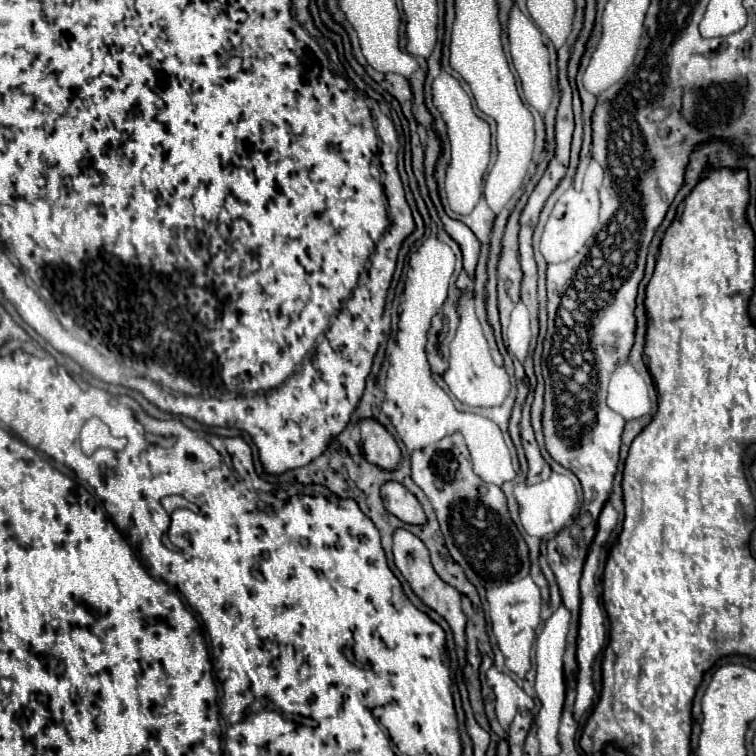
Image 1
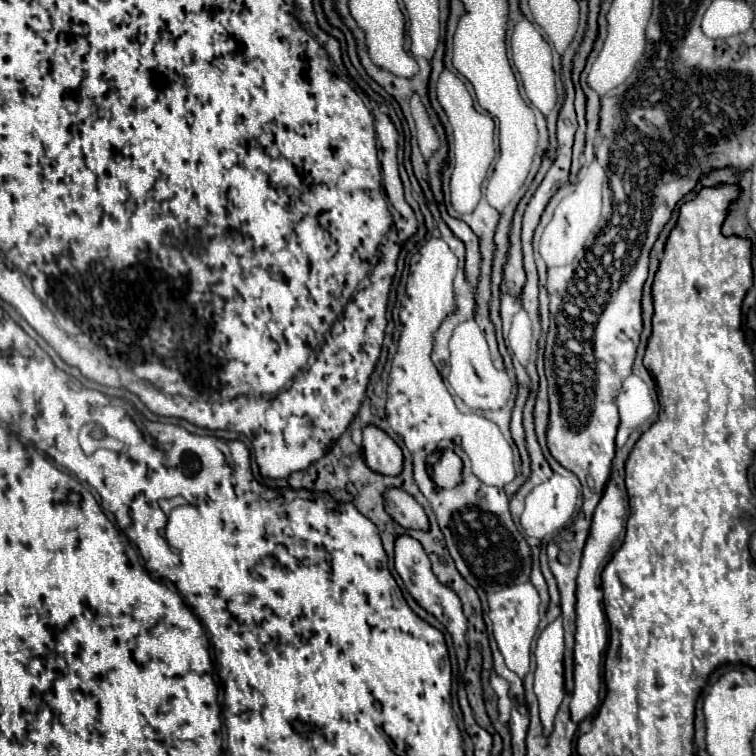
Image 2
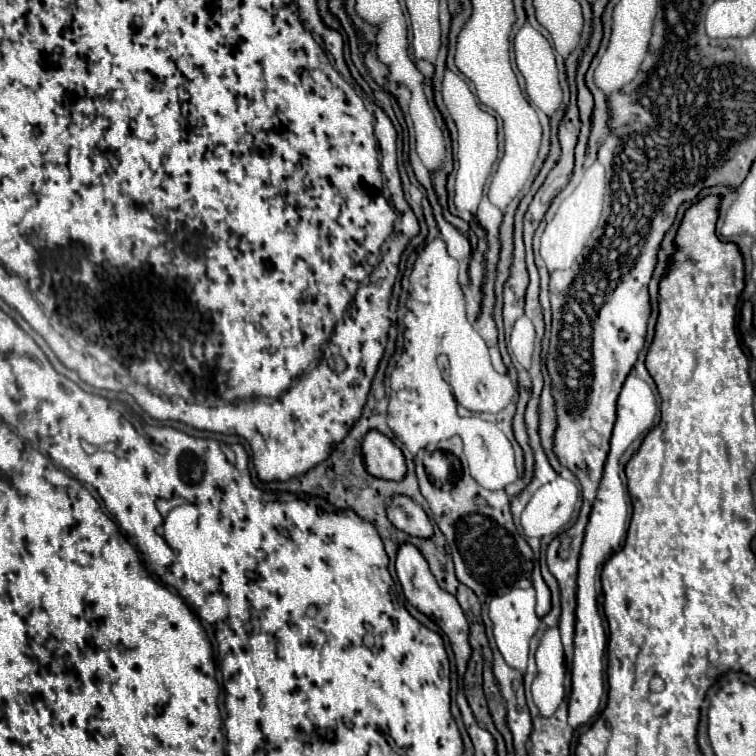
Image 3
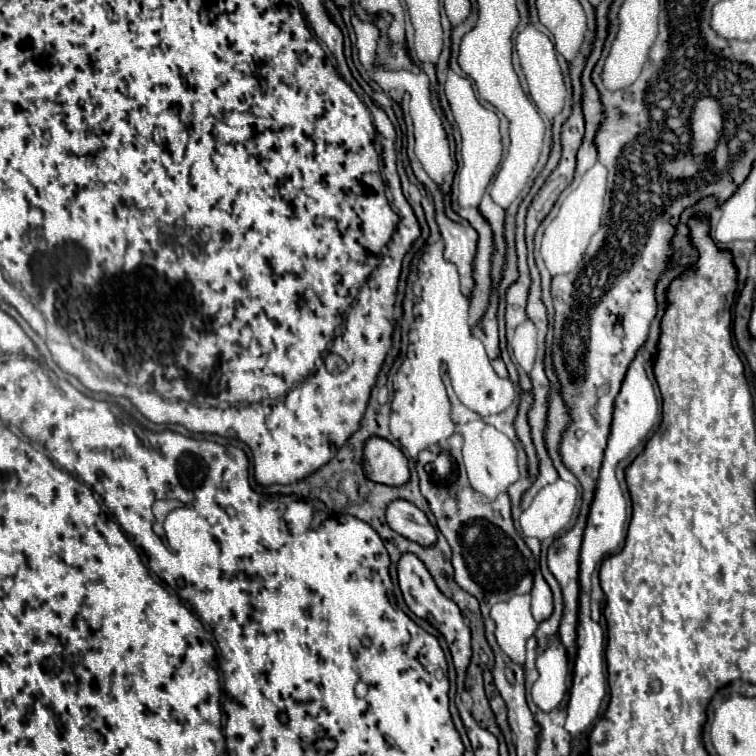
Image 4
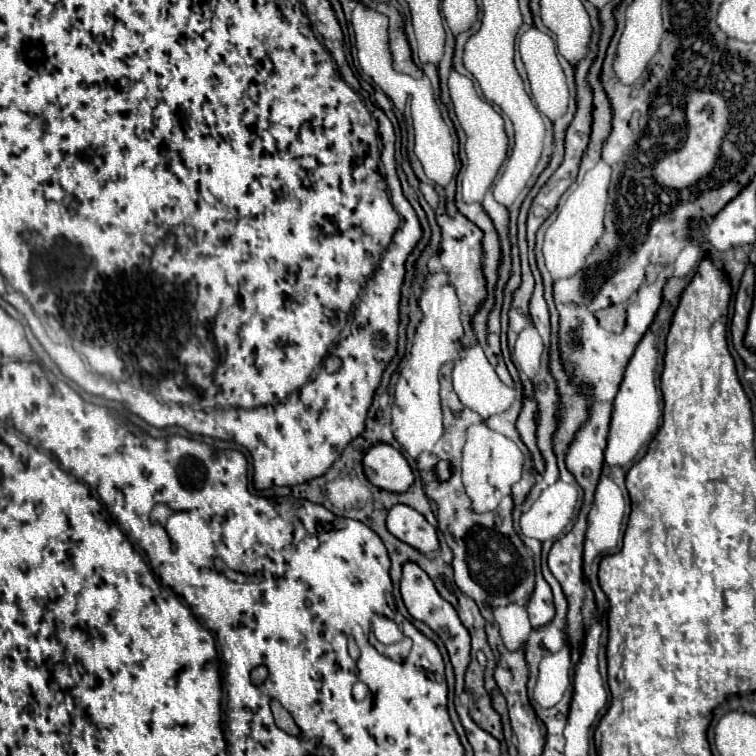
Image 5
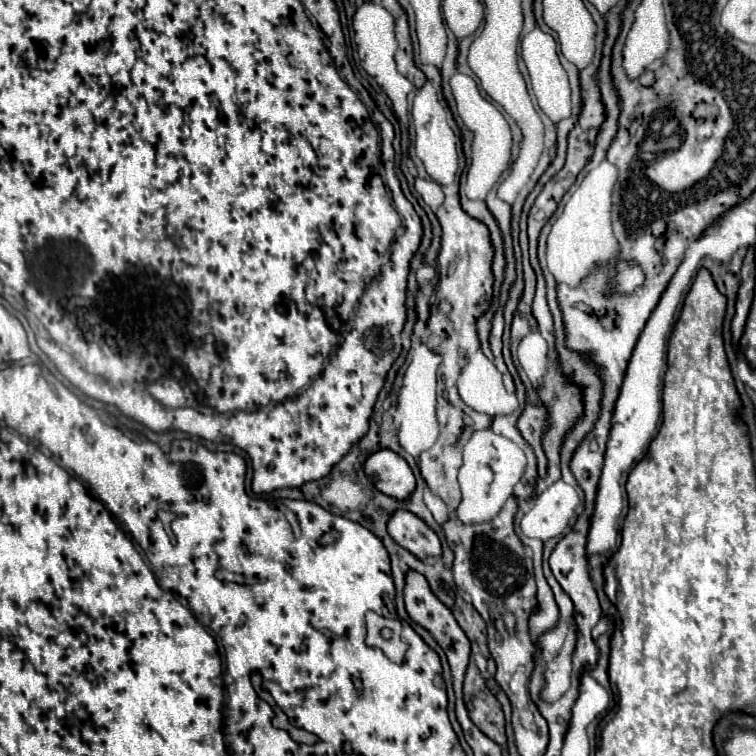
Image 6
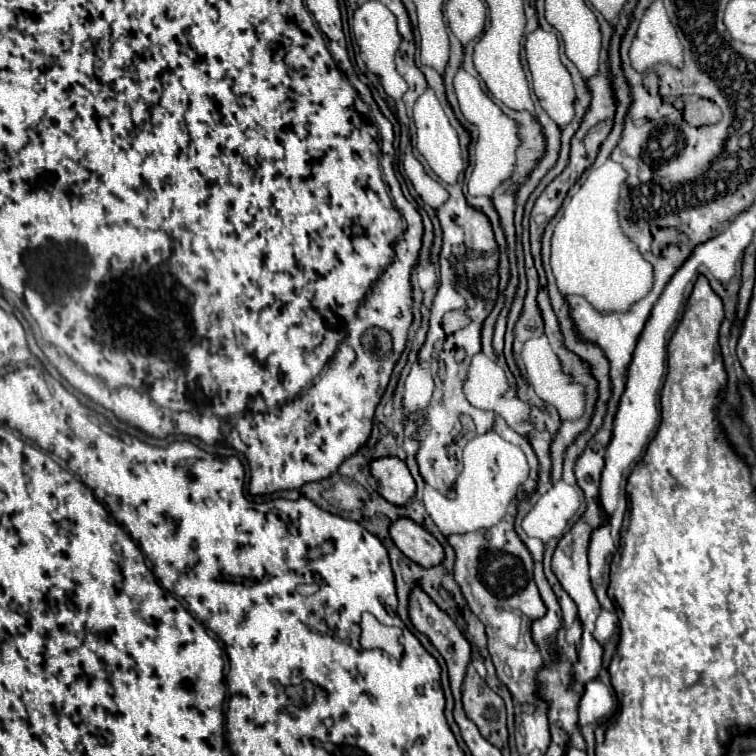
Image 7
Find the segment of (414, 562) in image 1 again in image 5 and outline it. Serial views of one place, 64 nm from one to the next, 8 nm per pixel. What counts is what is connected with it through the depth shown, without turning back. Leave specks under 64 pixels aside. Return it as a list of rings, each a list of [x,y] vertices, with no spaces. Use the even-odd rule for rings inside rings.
[[[412,562],[404,564],[400,592],[402,592],[404,604],[406,604],[408,612],[410,612],[410,616],[416,618],[416,620],[422,620],[426,626],[430,626],[440,636],[440,640],[444,642],[444,646],[446,646],[446,650],[450,654],[450,662],[452,662],[454,672],[456,672],[456,684],[458,684],[456,696],[460,696],[462,694],[460,684],[462,684],[464,672],[466,672],[466,668],[470,664],[470,636],[468,636],[468,630],[460,624],[460,618],[456,616],[456,610],[436,592],[432,580],[428,580],[428,574],[420,566],[416,566]]]

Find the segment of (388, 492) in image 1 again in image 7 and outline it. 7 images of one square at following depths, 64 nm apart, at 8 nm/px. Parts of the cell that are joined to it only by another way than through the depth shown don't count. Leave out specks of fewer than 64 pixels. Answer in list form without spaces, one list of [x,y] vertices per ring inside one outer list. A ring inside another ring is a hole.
[[[408,518],[396,520],[390,528],[390,536],[394,544],[400,548],[400,552],[412,562],[420,564],[422,568],[438,566],[444,560],[444,550],[440,542]]]

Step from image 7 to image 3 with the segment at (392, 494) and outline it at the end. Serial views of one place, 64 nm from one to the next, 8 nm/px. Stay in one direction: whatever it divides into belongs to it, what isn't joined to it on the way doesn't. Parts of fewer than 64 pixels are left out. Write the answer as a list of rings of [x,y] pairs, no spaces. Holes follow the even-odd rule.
[[[370,430],[362,440],[362,452],[370,476],[396,482],[406,476],[406,460],[402,450],[384,434]]]

